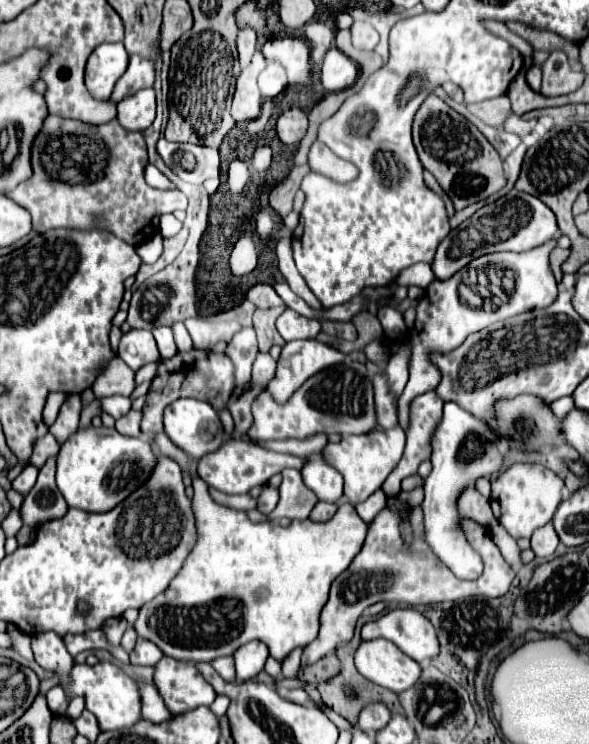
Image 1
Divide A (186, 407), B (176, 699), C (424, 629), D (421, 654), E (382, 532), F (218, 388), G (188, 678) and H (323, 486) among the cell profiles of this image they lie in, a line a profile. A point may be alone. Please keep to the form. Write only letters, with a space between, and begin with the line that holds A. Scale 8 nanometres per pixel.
A
B G
C D
E
F
H

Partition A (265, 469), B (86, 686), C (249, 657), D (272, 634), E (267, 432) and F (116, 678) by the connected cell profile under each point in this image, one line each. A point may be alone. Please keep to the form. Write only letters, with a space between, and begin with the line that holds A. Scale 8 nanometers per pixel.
A
B F
C
D
E

